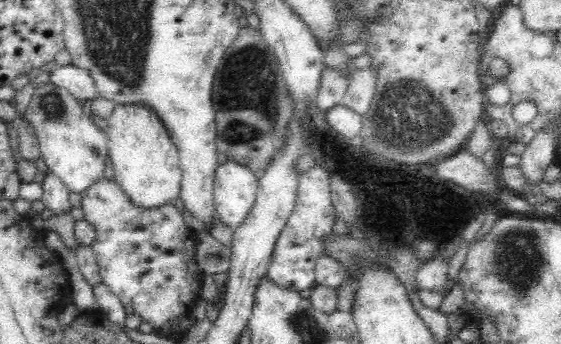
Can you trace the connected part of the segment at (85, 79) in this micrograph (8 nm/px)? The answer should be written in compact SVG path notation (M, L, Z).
M72 63L66 66L56 67L49 73L50 82L56 86L69 90L72 97L78 101L93 100L98 97L90 71L86 68L74 66Z

